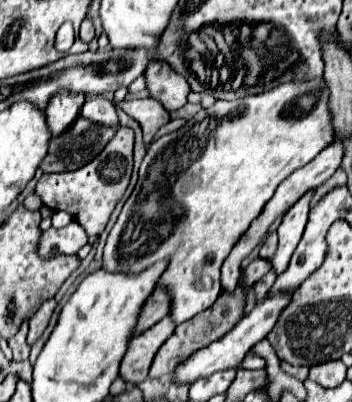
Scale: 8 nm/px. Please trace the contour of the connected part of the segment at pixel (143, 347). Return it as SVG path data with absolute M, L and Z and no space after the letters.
M166 316L156 326L144 330L142 334L132 338L130 348L120 366L120 376L128 384L136 386L142 380L146 380L150 364L152 364L158 348L168 340L168 336L174 334L174 328L176 328L176 324L172 322L170 316Z

